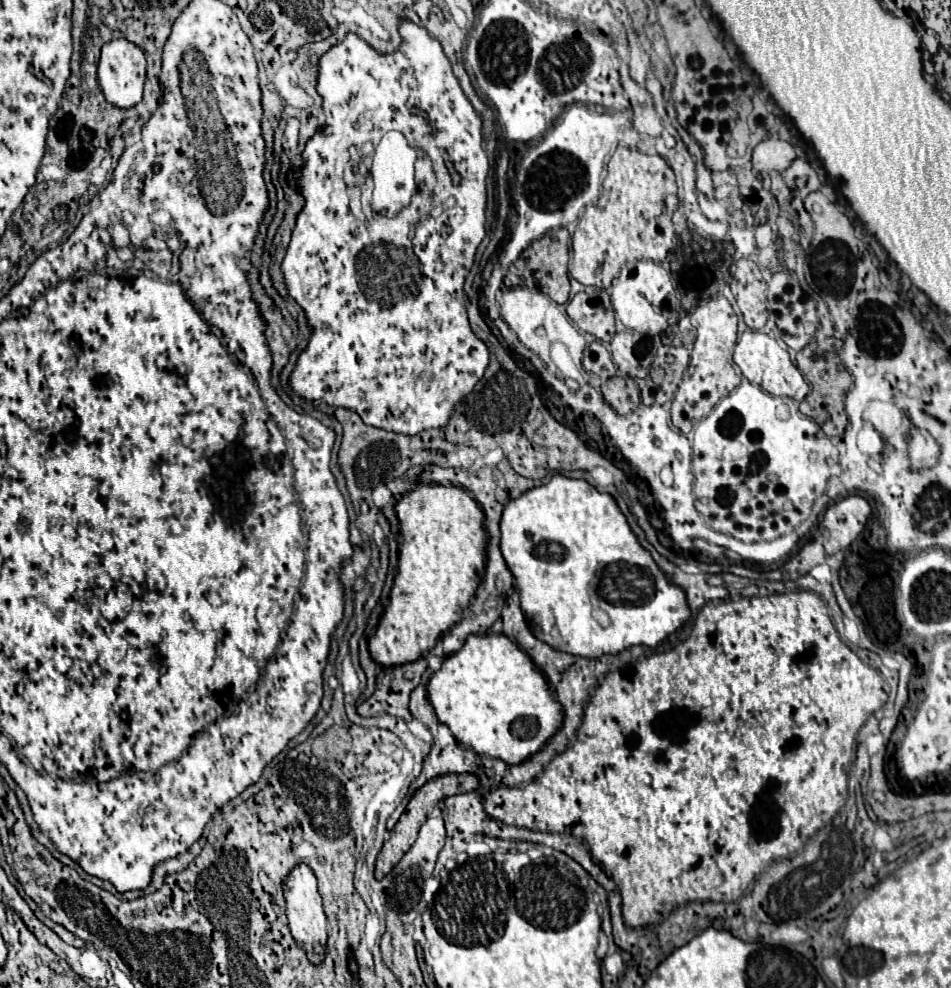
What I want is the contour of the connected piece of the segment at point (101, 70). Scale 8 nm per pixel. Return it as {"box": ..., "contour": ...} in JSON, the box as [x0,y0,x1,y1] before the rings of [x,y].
{"box":[98,38,146,108],"contour":[[[118,38],[102,46],[102,54],[98,62],[98,84],[112,106],[118,108],[136,106],[142,100],[144,80],[146,80],[146,58],[144,52],[134,42],[128,42],[126,38]]]}

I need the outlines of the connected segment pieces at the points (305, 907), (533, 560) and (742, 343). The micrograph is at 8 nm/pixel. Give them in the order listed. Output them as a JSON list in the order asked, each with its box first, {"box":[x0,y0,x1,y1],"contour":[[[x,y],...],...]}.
[{"box":[284,864,328,964],"contour":[[[300,864],[290,872],[290,876],[284,884],[284,896],[286,896],[286,914],[288,914],[288,922],[290,922],[290,932],[292,932],[294,940],[304,948],[304,952],[308,954],[308,960],[312,964],[322,964],[322,960],[326,956],[326,942],[328,942],[326,914],[322,908],[322,898],[316,888],[316,876],[312,874],[312,870],[306,864]]]},{"box":[500,474,690,658],"contour":[[[556,474],[556,476],[550,478],[548,484],[542,484],[538,488],[526,490],[520,498],[508,502],[508,506],[504,506],[504,512],[502,512],[502,518],[500,518],[500,552],[504,556],[506,568],[514,576],[516,590],[520,594],[522,612],[526,614],[526,618],[530,620],[534,630],[542,630],[544,642],[548,646],[552,646],[554,650],[560,650],[560,652],[566,652],[566,654],[574,654],[574,656],[584,656],[584,658],[598,658],[602,654],[618,654],[624,648],[634,646],[634,644],[642,644],[642,646],[654,648],[668,634],[672,634],[676,628],[680,628],[690,618],[690,610],[688,610],[684,592],[680,588],[668,584],[668,580],[664,578],[664,572],[656,566],[652,556],[638,544],[638,540],[632,534],[626,518],[620,514],[614,498],[610,494],[598,492],[594,486],[590,486],[584,480],[572,480],[572,478]]]},{"box":[734,330,810,402],"contour":[[[748,330],[738,336],[736,348],[734,348],[734,364],[740,368],[744,378],[748,378],[750,382],[756,382],[756,386],[760,386],[772,396],[788,396],[800,402],[810,392],[808,382],[804,380],[800,370],[790,360],[790,354],[784,348],[780,348],[776,340],[772,340],[770,336],[758,330]]]}]

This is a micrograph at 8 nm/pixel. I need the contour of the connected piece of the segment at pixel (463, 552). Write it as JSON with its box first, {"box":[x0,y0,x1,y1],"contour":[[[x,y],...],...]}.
{"box":[368,486,484,666],"contour":[[[416,486],[396,502],[394,512],[402,534],[398,572],[390,590],[390,602],[378,622],[376,634],[368,642],[370,658],[380,666],[398,666],[422,658],[462,618],[484,574],[484,514],[466,490],[456,486]]]}

